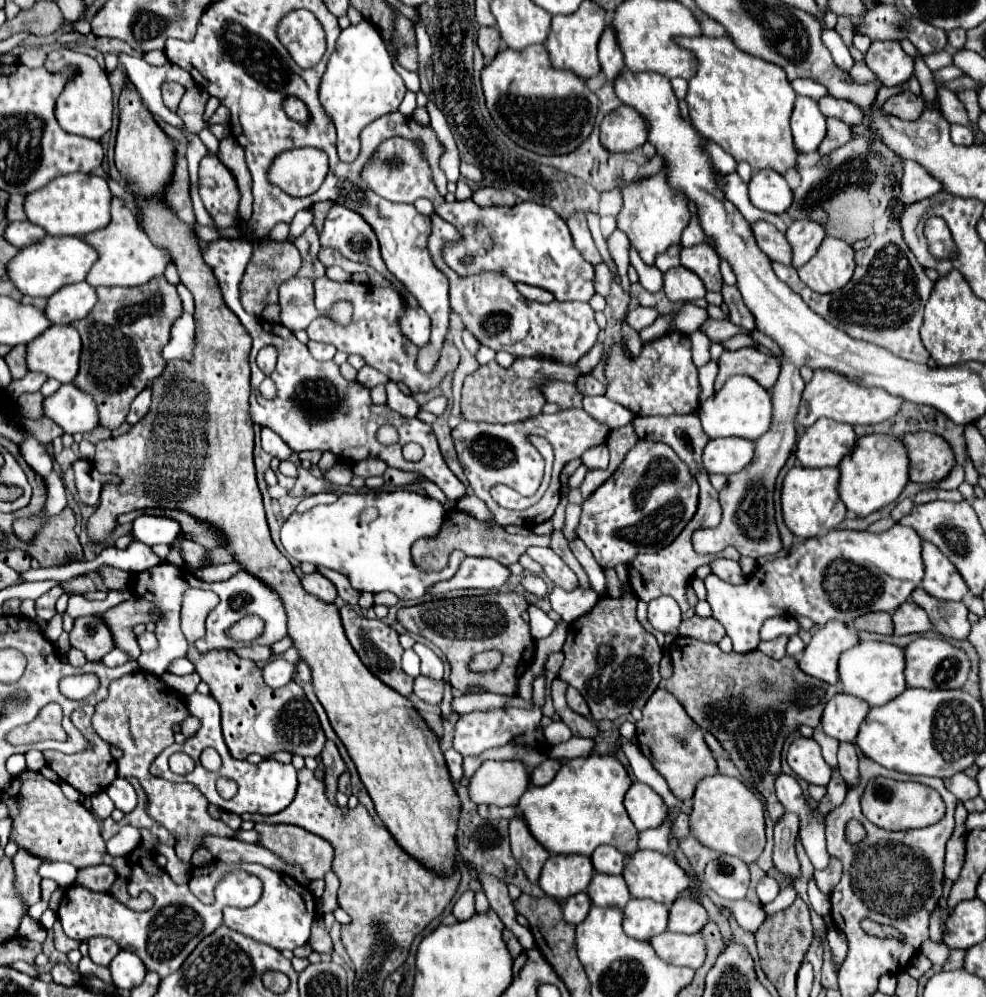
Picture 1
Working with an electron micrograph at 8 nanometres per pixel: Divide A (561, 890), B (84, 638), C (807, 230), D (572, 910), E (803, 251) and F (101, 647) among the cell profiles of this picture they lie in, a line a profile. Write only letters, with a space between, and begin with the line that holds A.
A
B F
C E
D

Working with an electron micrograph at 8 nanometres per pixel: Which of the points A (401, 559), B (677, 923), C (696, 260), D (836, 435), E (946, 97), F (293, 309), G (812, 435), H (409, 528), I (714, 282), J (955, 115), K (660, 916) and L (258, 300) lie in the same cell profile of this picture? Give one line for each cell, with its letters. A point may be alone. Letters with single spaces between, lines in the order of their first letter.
A H
B
C I
D G
E J
F
K
L

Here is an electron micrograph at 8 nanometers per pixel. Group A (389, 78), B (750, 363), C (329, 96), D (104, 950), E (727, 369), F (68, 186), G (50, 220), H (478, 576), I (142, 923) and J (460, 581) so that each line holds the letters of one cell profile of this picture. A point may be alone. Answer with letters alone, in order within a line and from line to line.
A C
B E
D
F G
H J
I

